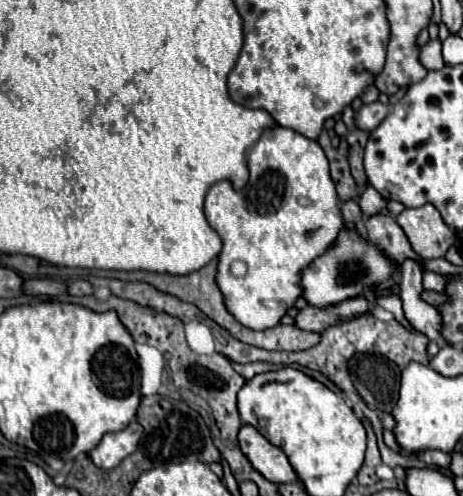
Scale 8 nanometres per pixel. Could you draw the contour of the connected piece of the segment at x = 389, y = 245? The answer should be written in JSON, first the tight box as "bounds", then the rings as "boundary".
{"bounds":[364,212,422,264],"boundary":[[[378,212],[374,216],[364,218],[364,226],[370,242],[374,242],[386,256],[396,260],[398,264],[402,264],[404,258],[414,258],[422,264],[422,260],[414,254],[404,230],[396,224],[392,216],[384,216]]]}

